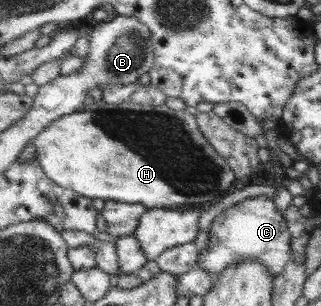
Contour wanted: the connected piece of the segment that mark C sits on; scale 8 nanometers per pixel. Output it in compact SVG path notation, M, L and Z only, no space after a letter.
M272 196L247 198L223 210L209 227L209 248L200 255L199 266L205 268L214 280L220 277L229 265L247 260L257 260L266 265L274 279L284 274L285 267L293 259L291 254L291 233L287 229L287 219L283 217Z

